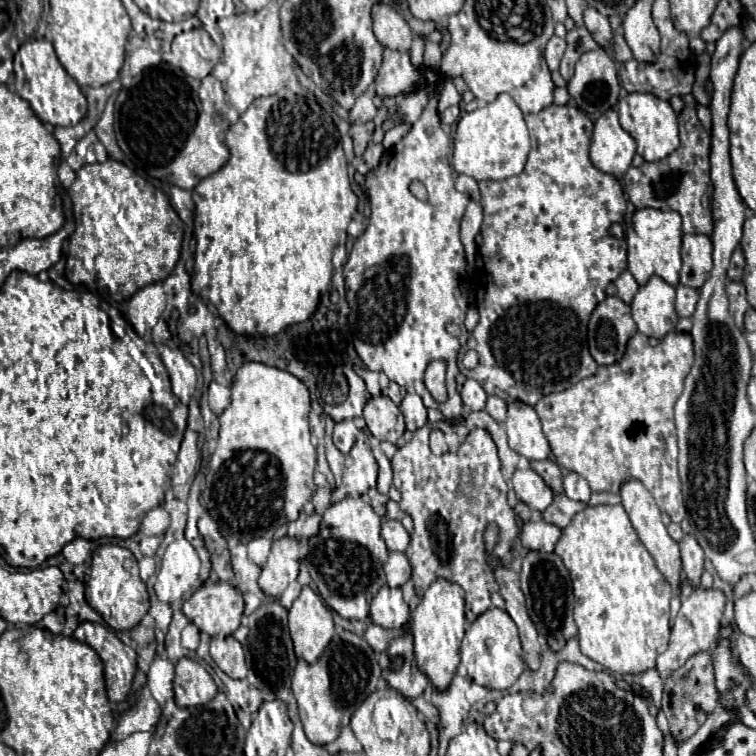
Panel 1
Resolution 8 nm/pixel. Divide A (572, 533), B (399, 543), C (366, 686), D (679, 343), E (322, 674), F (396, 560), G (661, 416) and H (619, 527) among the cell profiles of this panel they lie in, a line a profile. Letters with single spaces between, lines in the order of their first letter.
A H
B
C E
D G
F

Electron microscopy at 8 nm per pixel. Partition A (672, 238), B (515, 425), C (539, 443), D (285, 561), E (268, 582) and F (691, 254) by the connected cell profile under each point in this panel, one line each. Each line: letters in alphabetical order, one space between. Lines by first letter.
A
B C
D E
F

